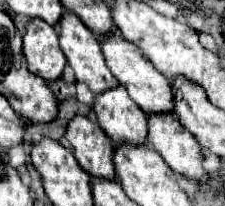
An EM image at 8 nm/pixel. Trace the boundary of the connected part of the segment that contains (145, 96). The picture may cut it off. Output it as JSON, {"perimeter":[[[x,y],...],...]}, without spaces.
{"perimeter":[[[109,33],[109,35],[103,35],[99,39],[101,43],[101,51],[105,55],[105,63],[107,67],[111,69],[111,73],[115,75],[115,79],[127,87],[129,91],[129,97],[145,111],[145,113],[167,113],[167,111],[173,111],[173,93],[171,93],[171,85],[169,81],[149,63],[149,59],[143,57],[143,53],[139,51],[137,45],[129,43],[127,39],[123,39],[121,35],[117,33]]]}

